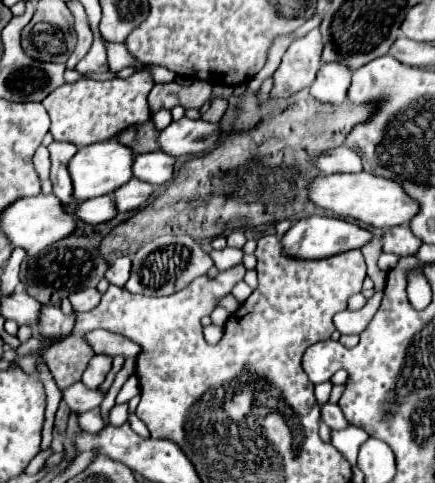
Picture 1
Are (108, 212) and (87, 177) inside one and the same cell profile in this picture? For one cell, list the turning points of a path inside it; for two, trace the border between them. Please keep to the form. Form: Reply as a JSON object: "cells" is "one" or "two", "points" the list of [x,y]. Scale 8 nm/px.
{"cells":"two","points":[[75,203],[89,200],[89,198],[96,198],[97,196],[110,195]]}

